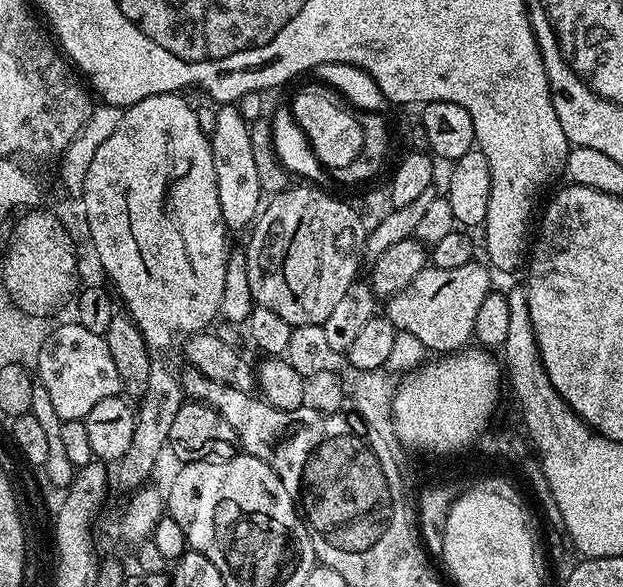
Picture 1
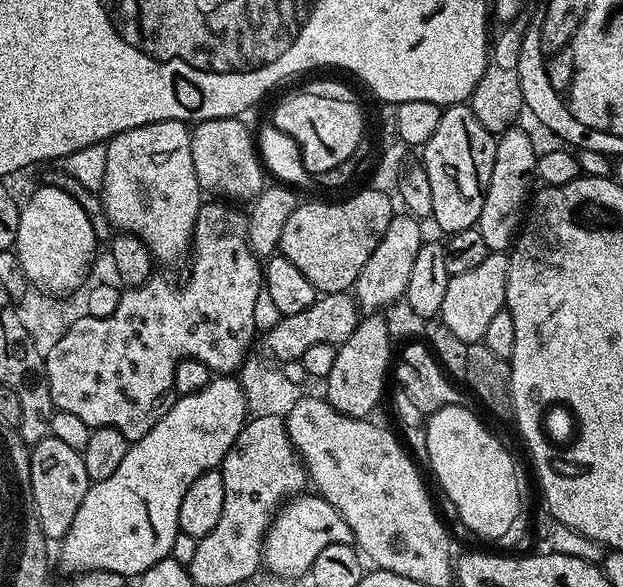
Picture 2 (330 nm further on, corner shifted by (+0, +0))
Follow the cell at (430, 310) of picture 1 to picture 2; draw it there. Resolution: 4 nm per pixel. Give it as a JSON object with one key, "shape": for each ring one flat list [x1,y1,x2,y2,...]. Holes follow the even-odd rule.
{"shape":[[489,252,482,263,474,266,474,270,467,274,450,276,438,319,449,328,451,334,468,345,483,341,488,323,494,319,494,314,505,311,507,273,507,255,502,252]]}

